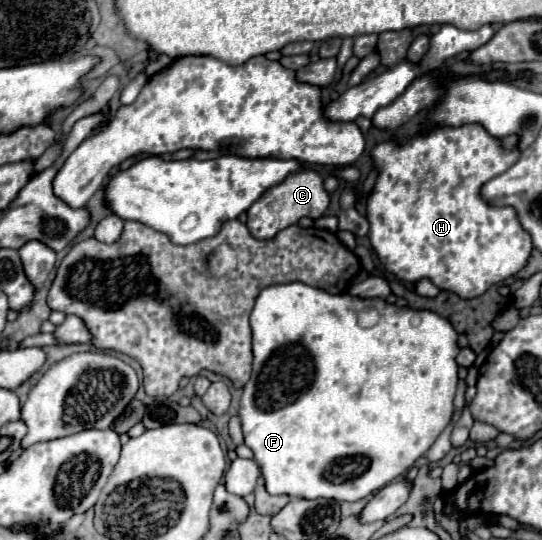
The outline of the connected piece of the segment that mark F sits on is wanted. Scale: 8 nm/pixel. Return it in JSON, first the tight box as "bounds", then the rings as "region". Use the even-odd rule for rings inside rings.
{"bounds":[239,283,459,501],"region":[[[283,283],[265,287],[253,307],[251,313],[251,329],[253,329],[253,373],[247,385],[243,387],[239,419],[243,425],[245,445],[253,451],[257,465],[265,477],[267,491],[271,495],[289,495],[301,499],[335,499],[335,501],[361,501],[375,491],[383,489],[387,483],[405,475],[413,463],[427,453],[427,449],[435,443],[441,431],[449,425],[453,415],[453,399],[457,389],[457,363],[455,357],[459,353],[457,333],[447,319],[433,311],[415,311],[409,307],[395,307],[385,303],[383,299],[359,299],[349,293],[331,295],[323,289],[305,285],[305,283]]]}

